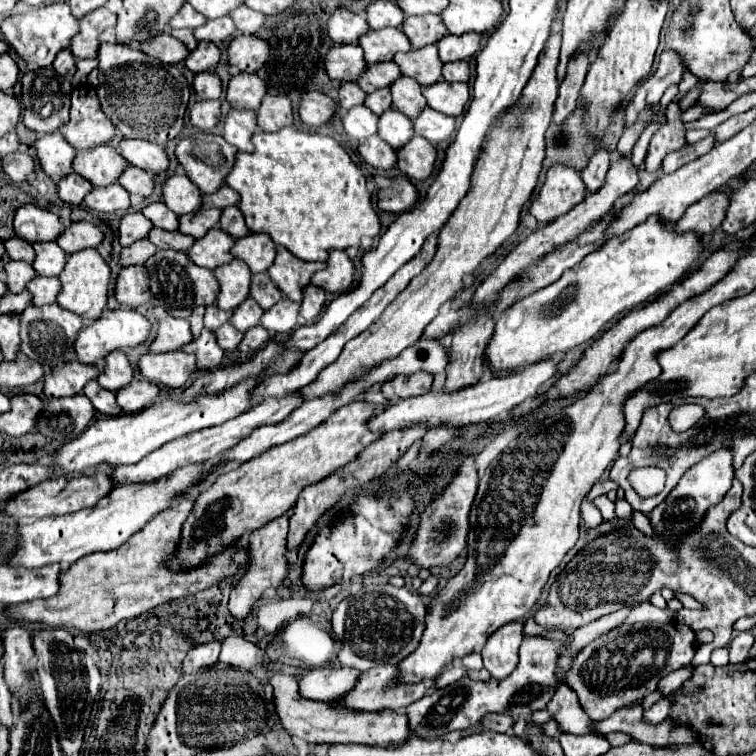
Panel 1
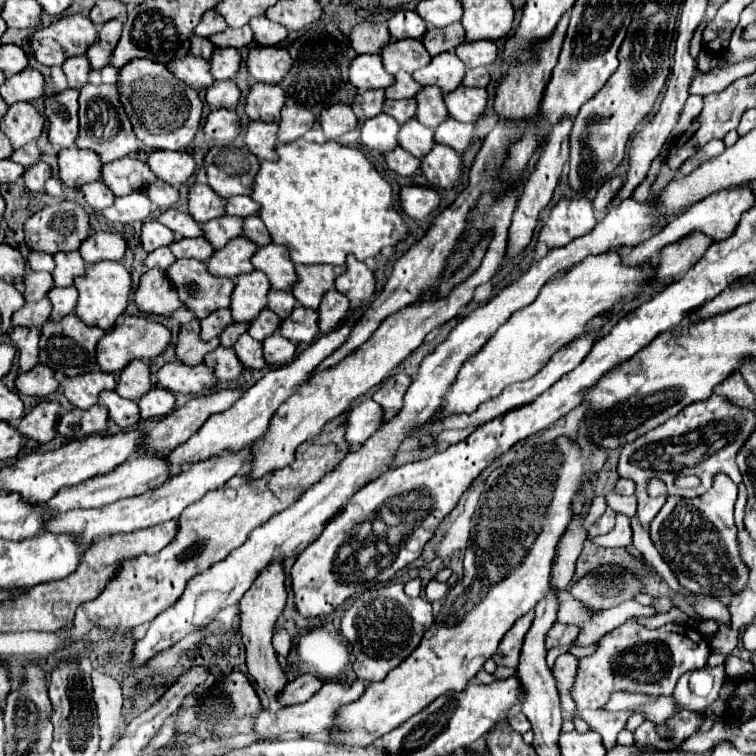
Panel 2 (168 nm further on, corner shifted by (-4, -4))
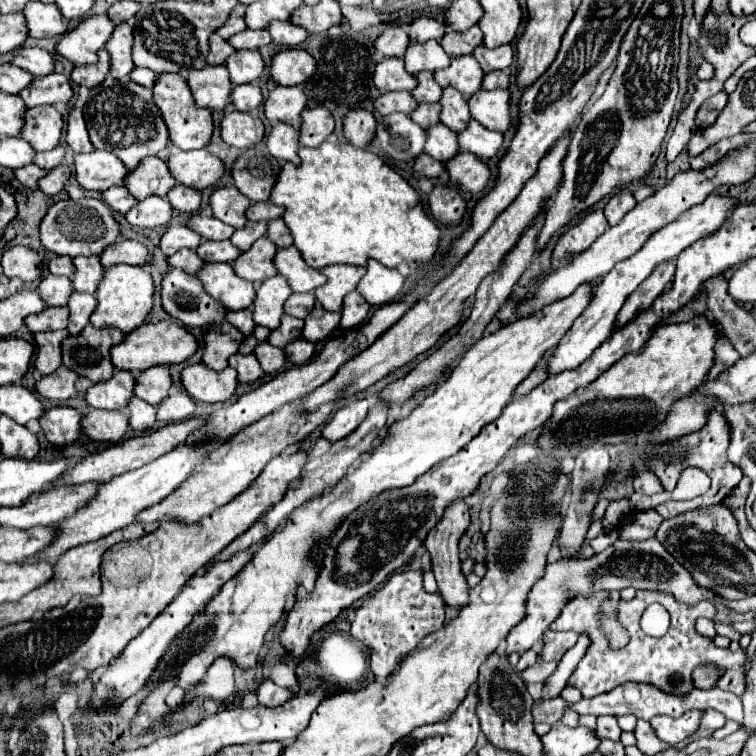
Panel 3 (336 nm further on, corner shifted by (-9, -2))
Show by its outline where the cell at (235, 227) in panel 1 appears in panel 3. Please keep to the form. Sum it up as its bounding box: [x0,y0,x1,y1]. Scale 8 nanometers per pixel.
[267,219,293,247]

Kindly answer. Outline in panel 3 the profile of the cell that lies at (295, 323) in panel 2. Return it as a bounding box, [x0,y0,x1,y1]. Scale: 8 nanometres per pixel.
[303,305,341,343]

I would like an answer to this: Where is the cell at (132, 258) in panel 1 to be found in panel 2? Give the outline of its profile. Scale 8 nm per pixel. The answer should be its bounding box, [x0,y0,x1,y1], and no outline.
[144,247,174,269]

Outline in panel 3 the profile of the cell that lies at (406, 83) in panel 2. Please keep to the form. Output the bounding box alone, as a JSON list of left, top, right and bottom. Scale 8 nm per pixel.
[411,71,443,103]

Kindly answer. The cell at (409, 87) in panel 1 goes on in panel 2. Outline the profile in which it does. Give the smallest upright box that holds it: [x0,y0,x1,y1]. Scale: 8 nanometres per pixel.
[416,87,448,129]

